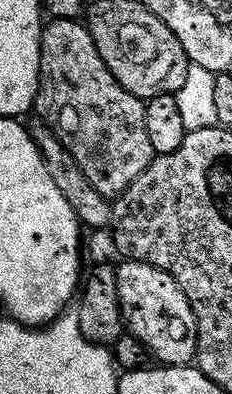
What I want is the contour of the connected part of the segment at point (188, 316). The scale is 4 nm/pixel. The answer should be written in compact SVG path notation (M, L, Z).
M126 259L114 268L118 304L122 310L125 330L146 346L159 364L180 367L194 363L196 353L196 321L188 297L169 271L139 259Z

